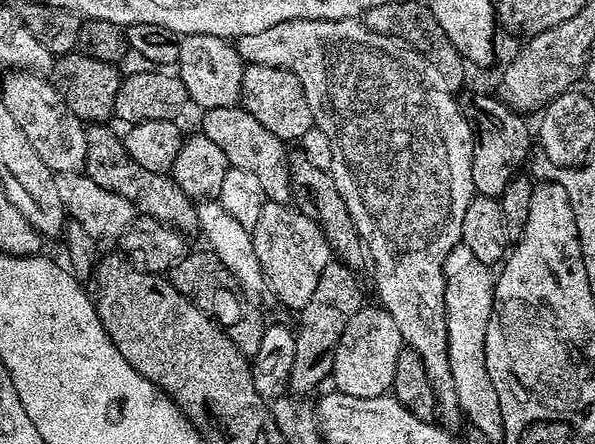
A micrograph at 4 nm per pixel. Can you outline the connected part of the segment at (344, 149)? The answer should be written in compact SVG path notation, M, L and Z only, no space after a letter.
M355 18L342 20L286 20L282 24L274 24L274 28L265 28L252 36L242 36L234 42L238 56L247 65L266 64L272 68L282 68L294 72L306 92L306 100L310 104L310 112L315 129L326 132L330 136L332 149L332 169L330 171L338 192L342 192L342 200L346 200L346 208L350 212L350 220L354 220L354 228L358 228L358 236L364 241L364 248L370 262L376 265L376 294L379 305L394 316L394 324L398 324L398 332L402 332L407 349L418 352L426 364L426 376L430 376L431 387L436 393L438 418L445 427L456 428L462 422L458 392L454 392L454 376L450 373L450 356L448 355L448 321L446 320L446 299L444 299L444 270L450 252L455 246L461 245L462 219L466 217L466 208L476 194L472 179L472 153L474 140L472 129L466 120L463 109L454 97L453 91L447 89L439 77L433 73L431 64L410 46L403 42L374 32L364 26L363 21Z

